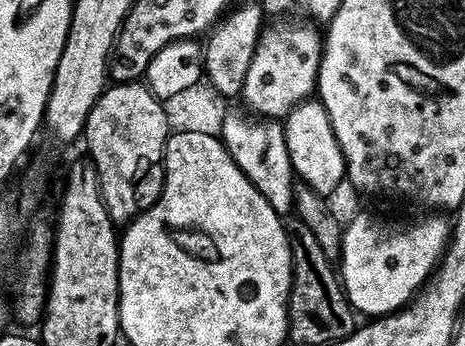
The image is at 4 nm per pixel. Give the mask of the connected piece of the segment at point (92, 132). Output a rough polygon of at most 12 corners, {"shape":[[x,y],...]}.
{"shape":[[141,81],[96,100],[82,138],[114,224],[163,159],[163,103]]}

